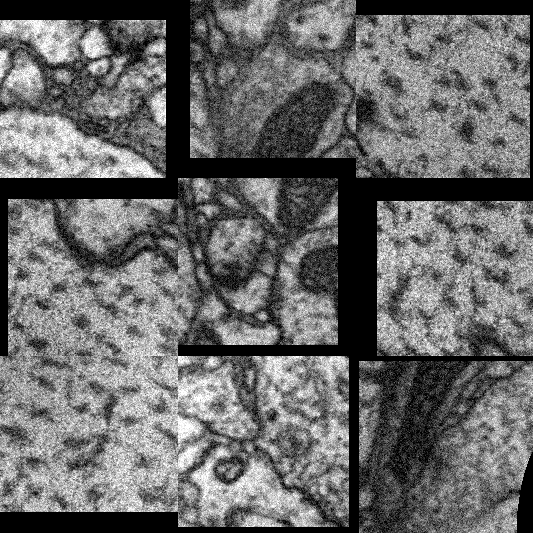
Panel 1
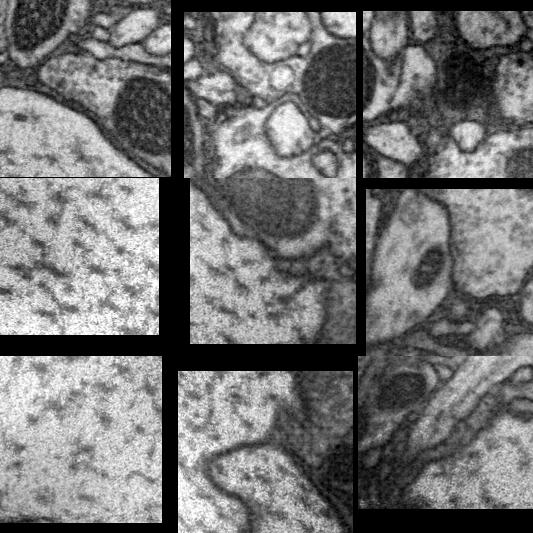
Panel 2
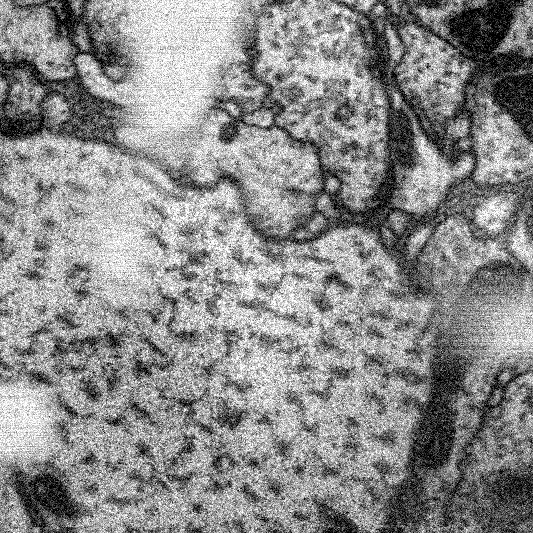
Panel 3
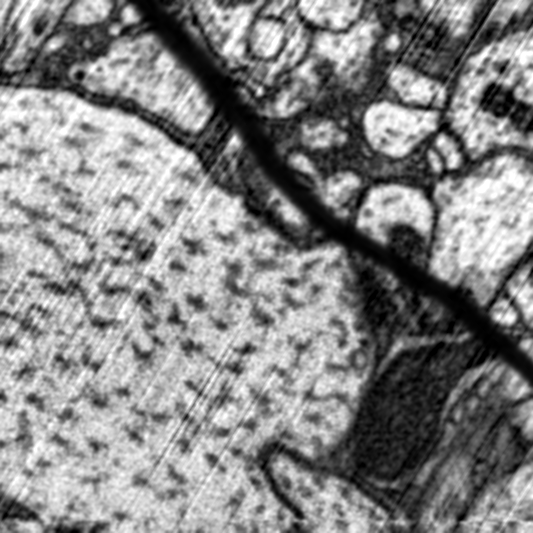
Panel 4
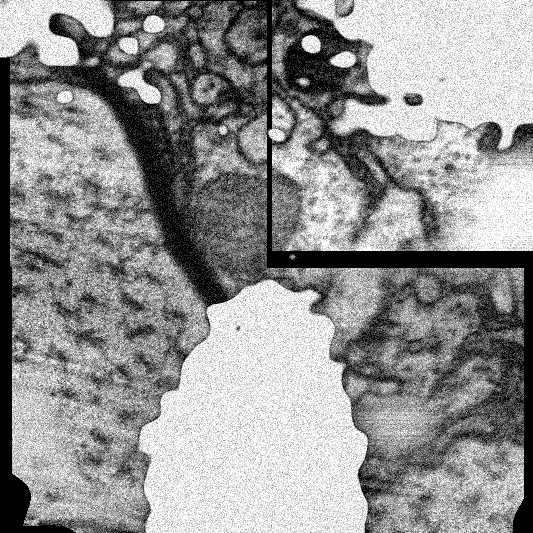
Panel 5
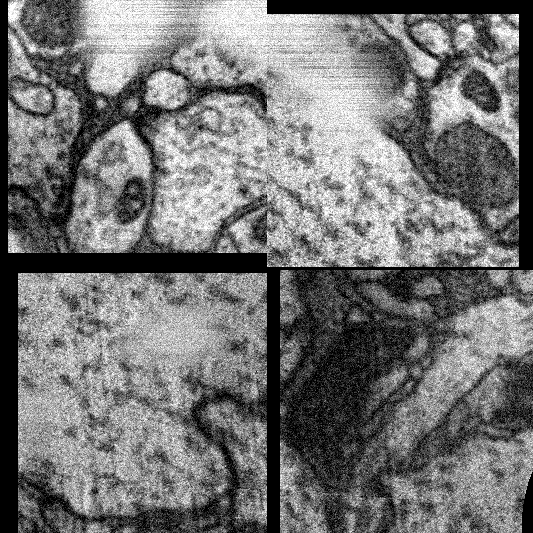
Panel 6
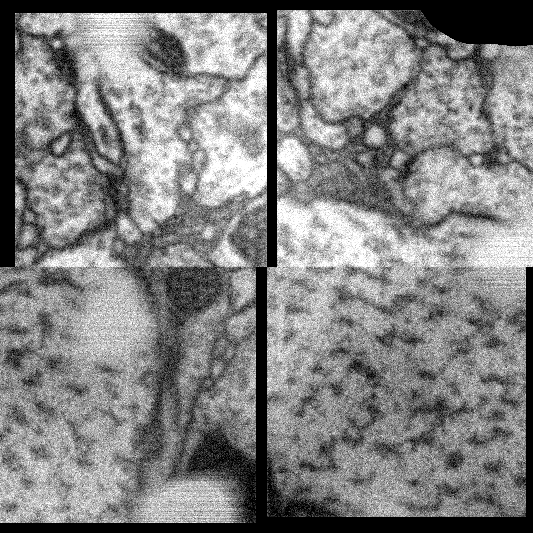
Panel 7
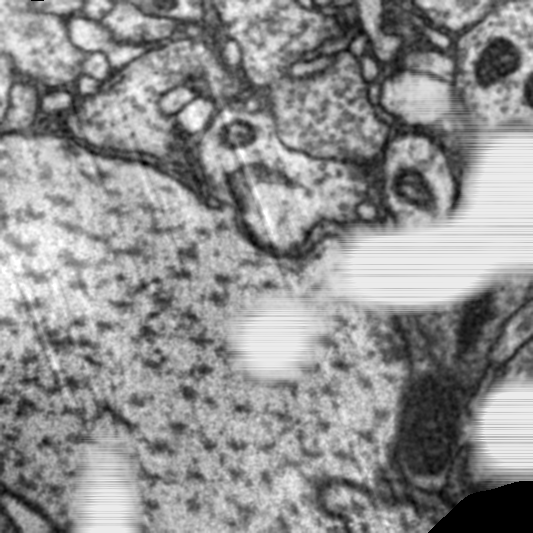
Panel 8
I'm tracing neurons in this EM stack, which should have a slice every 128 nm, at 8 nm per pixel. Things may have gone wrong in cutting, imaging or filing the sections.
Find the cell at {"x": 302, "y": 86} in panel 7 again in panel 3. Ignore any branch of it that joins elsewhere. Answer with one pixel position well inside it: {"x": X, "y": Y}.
{"x": 81, "y": 35}

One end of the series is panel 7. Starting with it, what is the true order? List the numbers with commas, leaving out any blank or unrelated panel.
7, 3, 1, 8, 4, 6, 2, 5

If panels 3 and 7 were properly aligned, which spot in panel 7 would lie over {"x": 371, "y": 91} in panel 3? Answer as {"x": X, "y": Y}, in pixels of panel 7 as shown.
{"x": 76, "y": 122}

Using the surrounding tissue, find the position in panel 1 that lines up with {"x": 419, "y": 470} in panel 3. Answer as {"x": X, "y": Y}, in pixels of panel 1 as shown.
{"x": 395, "y": 479}

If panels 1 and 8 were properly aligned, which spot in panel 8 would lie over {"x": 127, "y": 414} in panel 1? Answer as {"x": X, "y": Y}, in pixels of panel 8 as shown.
{"x": 152, "y": 295}

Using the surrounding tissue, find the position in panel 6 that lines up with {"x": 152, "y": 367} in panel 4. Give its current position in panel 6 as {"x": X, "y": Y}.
{"x": 114, "y": 328}

